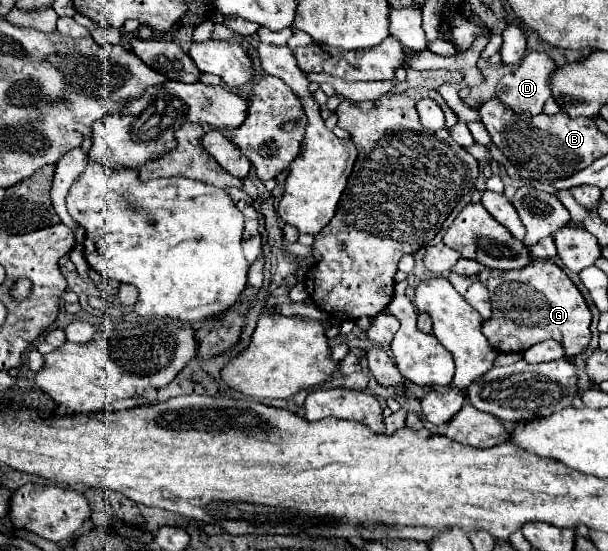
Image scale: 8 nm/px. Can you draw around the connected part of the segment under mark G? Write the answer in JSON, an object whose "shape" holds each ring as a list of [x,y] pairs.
{"shape":[[[533,261],[527,267],[511,271],[485,269],[479,273],[479,279],[491,293],[493,311],[491,319],[483,321],[481,333],[495,351],[521,353],[547,339],[563,343],[567,357],[575,357],[587,349],[591,341],[591,311],[579,289],[553,261]]]}

